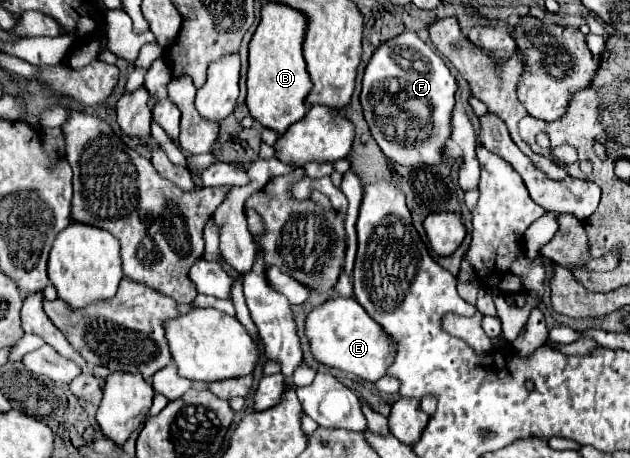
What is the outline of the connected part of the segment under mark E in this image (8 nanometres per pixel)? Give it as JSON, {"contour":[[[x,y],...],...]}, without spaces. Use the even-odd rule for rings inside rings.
{"contour":[[[332,298],[310,310],[306,316],[306,338],[316,362],[352,372],[362,380],[376,382],[386,374],[386,364],[394,358],[394,342],[370,320],[366,310],[354,298]],[[388,358],[388,360],[386,360]]]}

